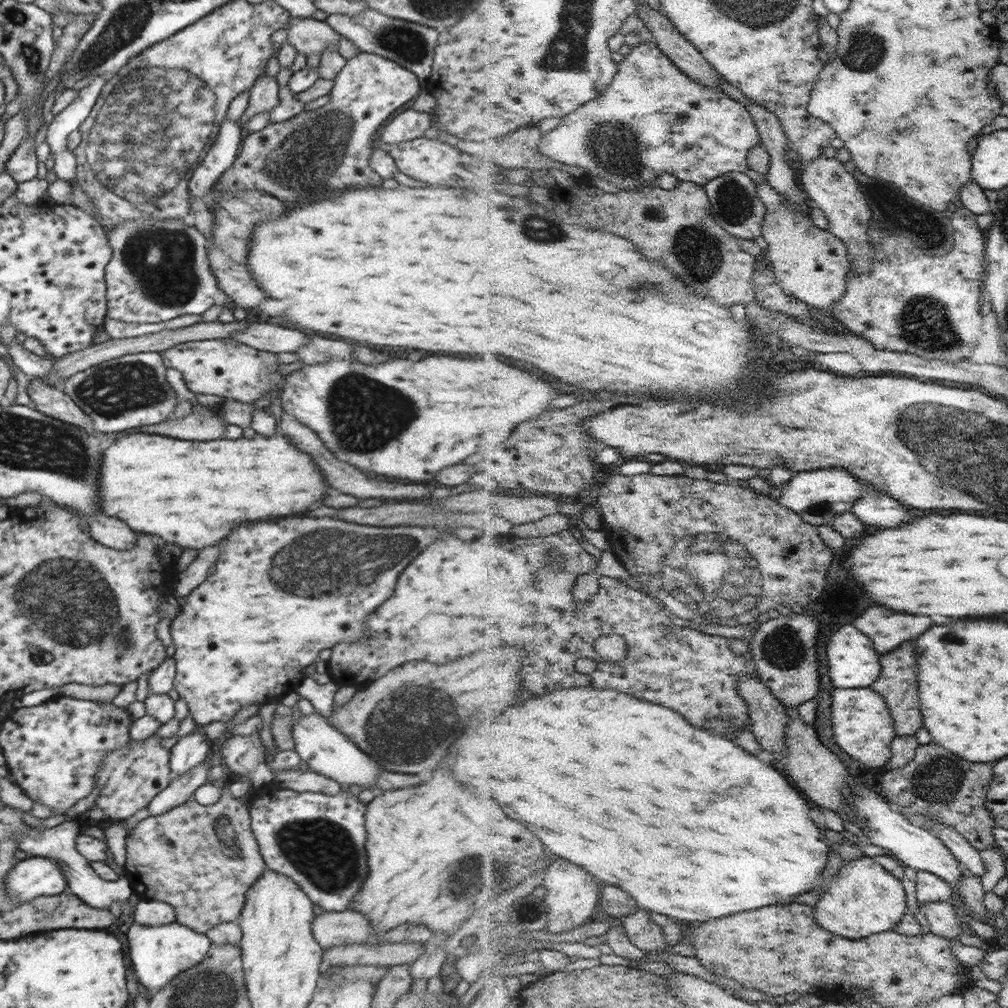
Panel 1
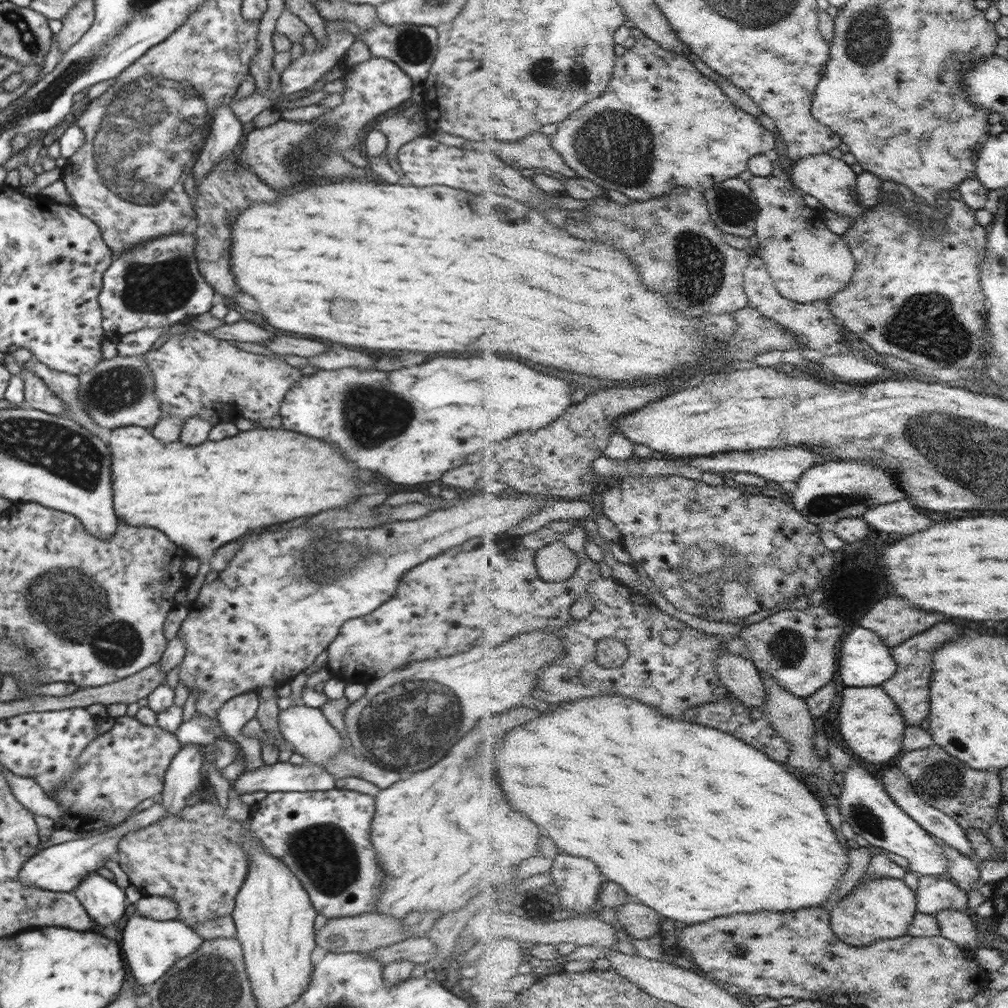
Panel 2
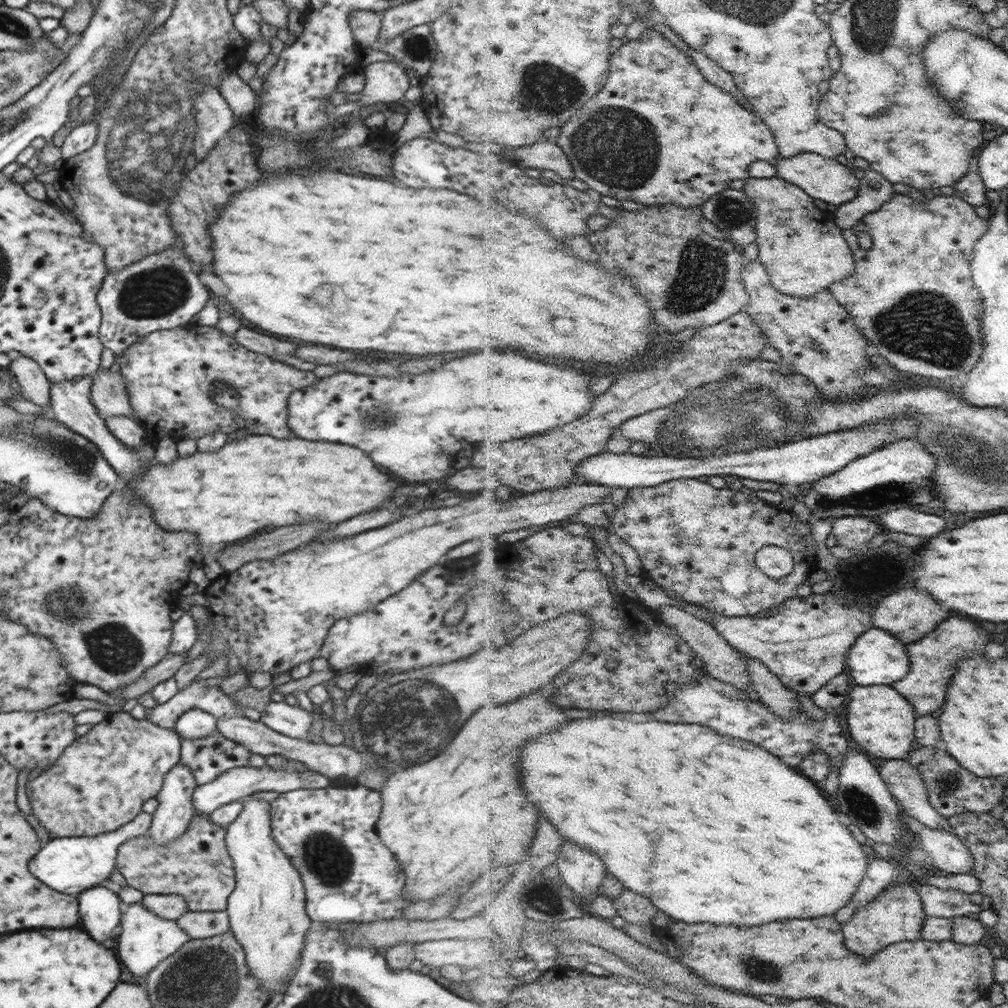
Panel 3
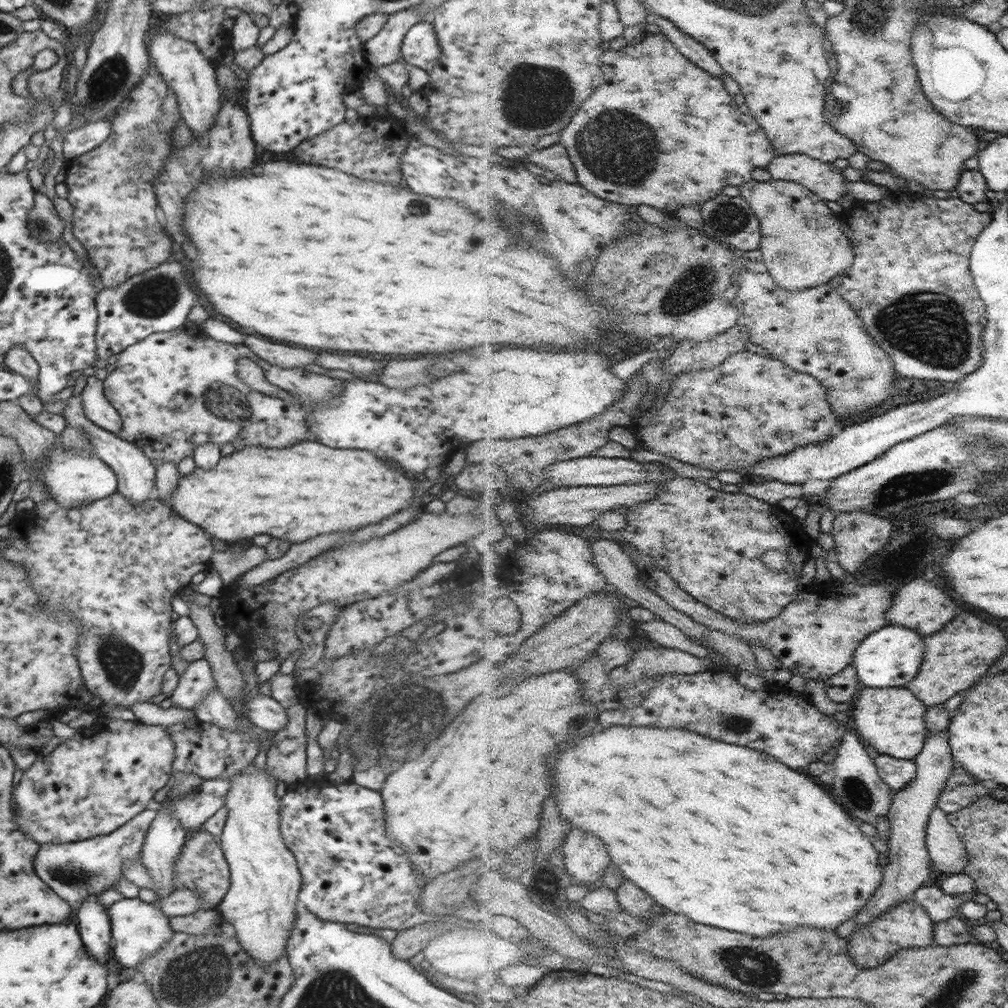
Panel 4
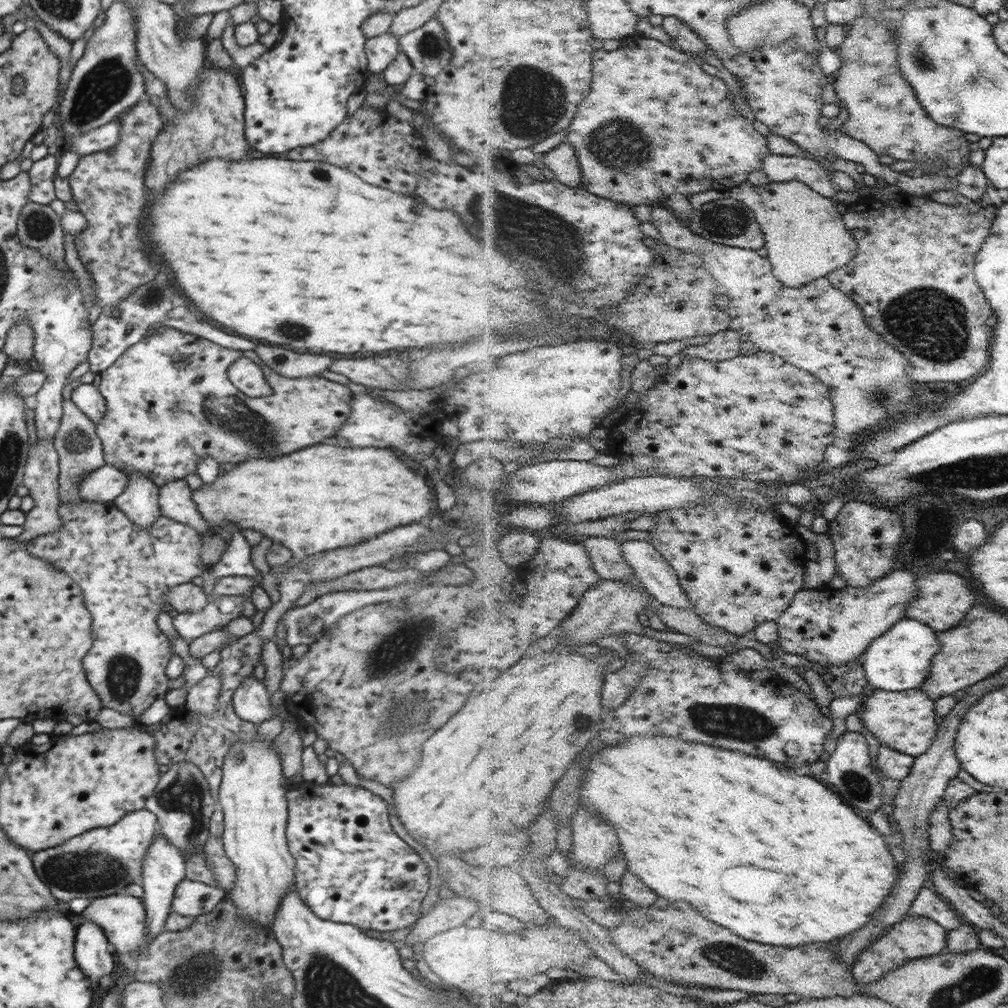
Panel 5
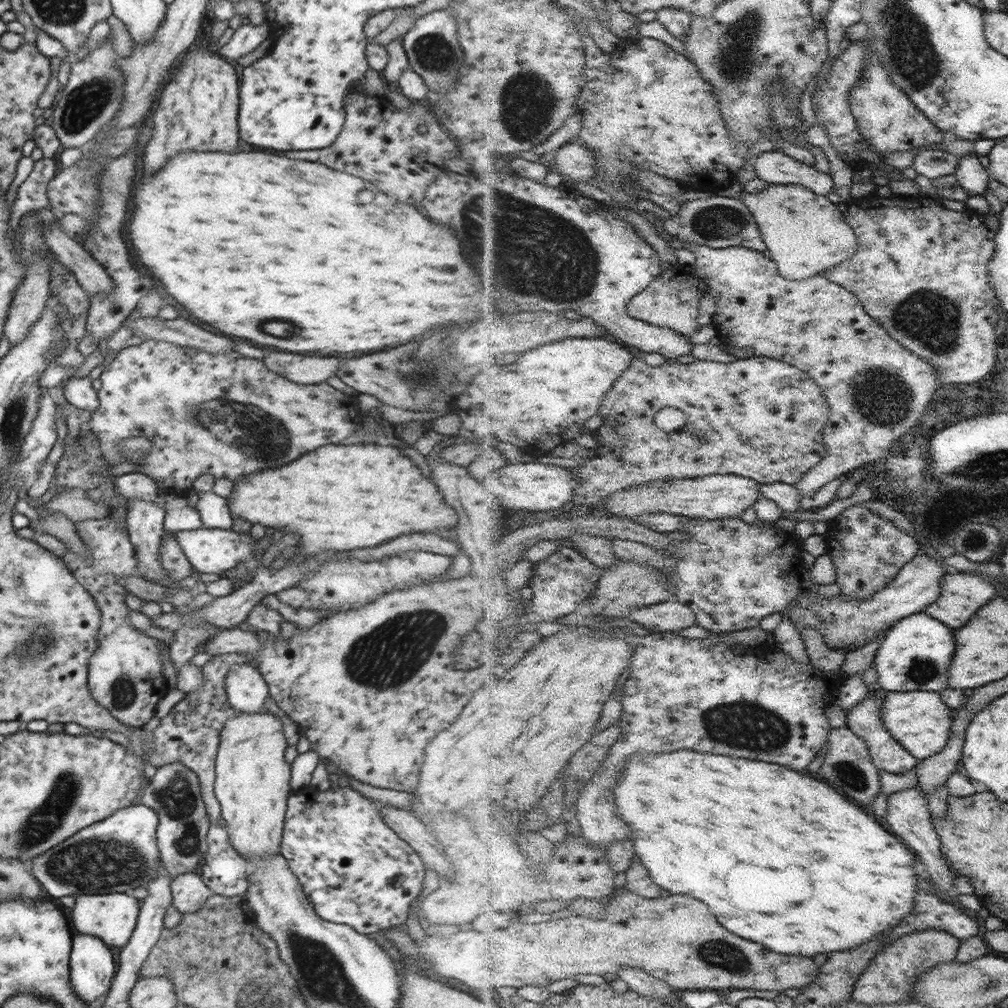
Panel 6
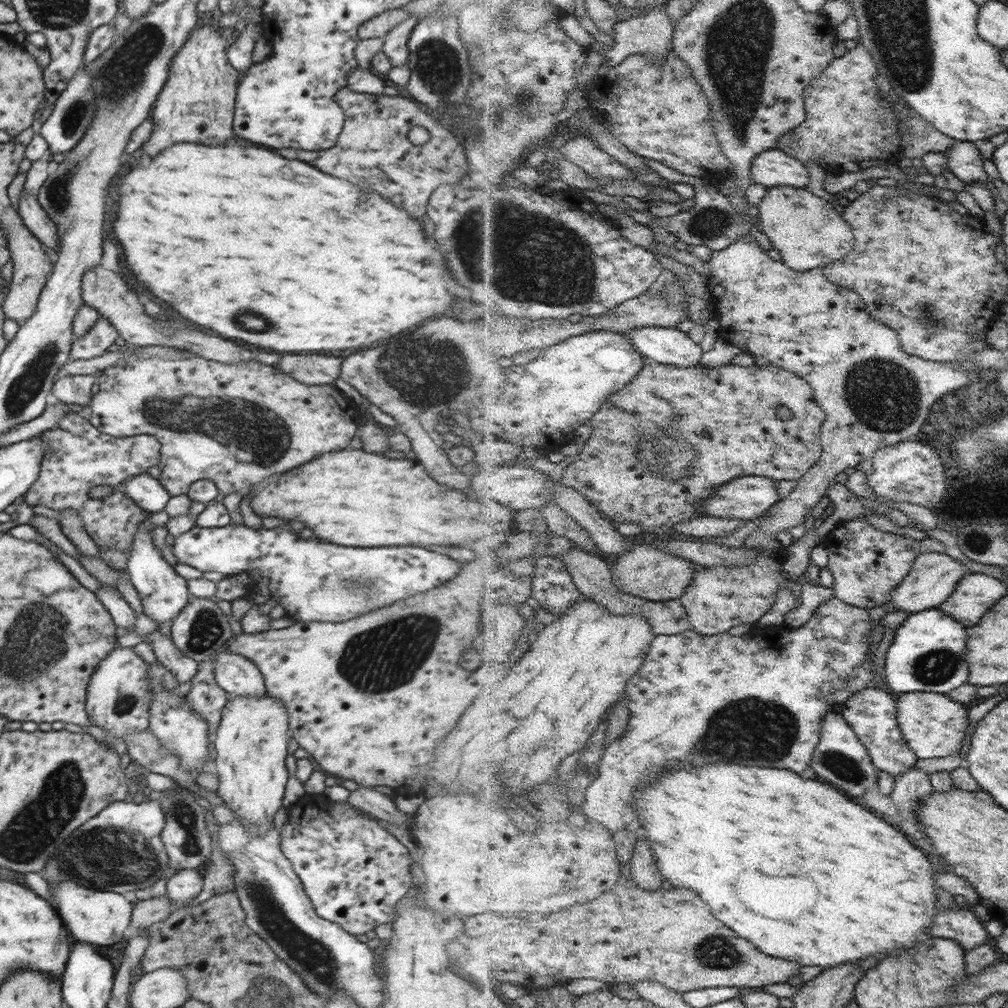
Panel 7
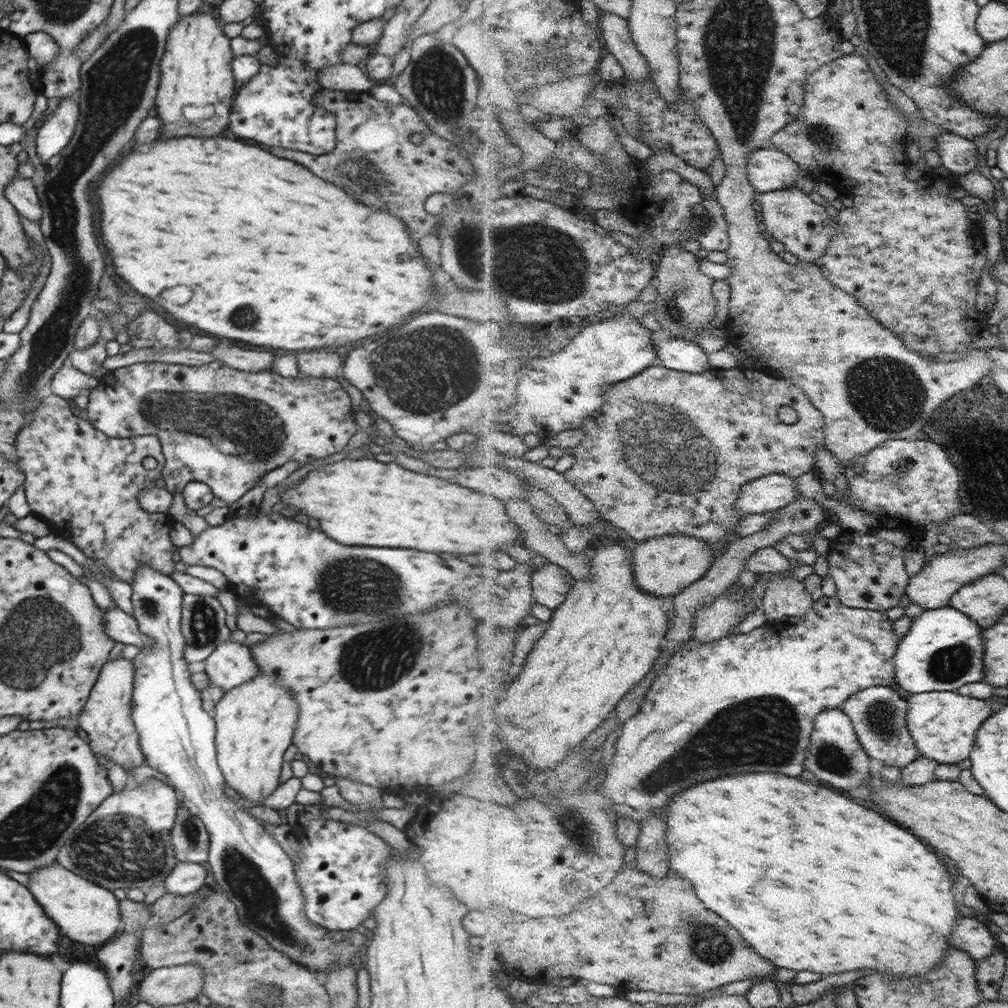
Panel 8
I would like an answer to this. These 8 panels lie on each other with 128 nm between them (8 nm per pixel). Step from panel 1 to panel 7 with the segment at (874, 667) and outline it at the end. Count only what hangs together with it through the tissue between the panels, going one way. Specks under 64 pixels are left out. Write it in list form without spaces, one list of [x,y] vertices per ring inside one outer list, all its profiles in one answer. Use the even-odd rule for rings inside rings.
[[[936,609],[912,613],[897,631],[897,637],[887,656],[887,678],[889,686],[898,693],[940,693],[944,694],[962,686],[968,680],[966,664],[966,642],[968,632],[962,622],[952,615]]]

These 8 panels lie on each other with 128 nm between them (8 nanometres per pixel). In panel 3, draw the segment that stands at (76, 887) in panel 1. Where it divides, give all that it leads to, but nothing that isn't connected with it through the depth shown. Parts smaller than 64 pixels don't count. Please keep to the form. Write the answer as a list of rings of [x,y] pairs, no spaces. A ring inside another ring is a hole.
[[[102,885],[93,886],[76,897],[79,899],[79,916],[82,922],[80,929],[86,930],[92,940],[104,944],[104,940],[112,938],[112,930],[121,922],[123,902],[116,893]]]

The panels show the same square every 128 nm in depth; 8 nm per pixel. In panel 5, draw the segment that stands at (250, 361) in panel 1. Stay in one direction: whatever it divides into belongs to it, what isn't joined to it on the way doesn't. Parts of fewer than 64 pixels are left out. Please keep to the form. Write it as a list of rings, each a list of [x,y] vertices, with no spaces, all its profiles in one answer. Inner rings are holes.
[[[165,326],[157,328],[150,337],[129,346],[125,351],[110,369],[100,373],[99,391],[106,399],[106,412],[98,424],[95,424],[96,435],[102,443],[106,465],[121,471],[137,470],[151,478],[159,487],[187,478],[191,472],[197,470],[199,461],[207,456],[228,468],[240,462],[242,452],[232,452],[232,448],[226,448],[226,444],[230,442],[230,434],[224,430],[242,435],[246,442],[258,444],[262,450],[268,448],[268,444],[272,444],[272,452],[276,456],[284,456],[300,448],[318,444],[320,440],[328,442],[326,438],[334,437],[351,413],[350,398],[354,394],[350,394],[350,389],[346,385],[324,380],[319,376],[286,378],[265,365],[255,350],[224,348],[208,339]],[[241,357],[249,359],[262,369],[265,381],[272,388],[270,396],[246,396],[230,382],[227,372]]]

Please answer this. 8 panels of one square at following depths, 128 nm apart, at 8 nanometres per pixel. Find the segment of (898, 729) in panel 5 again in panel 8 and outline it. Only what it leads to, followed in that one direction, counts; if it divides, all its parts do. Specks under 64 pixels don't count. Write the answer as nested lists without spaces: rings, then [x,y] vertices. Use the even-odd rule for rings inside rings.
[[[933,691],[912,693],[910,703],[909,727],[917,740],[921,753],[926,758],[940,763],[957,764],[966,760],[976,740],[976,730],[992,714],[992,704],[978,698],[967,697],[956,691]]]

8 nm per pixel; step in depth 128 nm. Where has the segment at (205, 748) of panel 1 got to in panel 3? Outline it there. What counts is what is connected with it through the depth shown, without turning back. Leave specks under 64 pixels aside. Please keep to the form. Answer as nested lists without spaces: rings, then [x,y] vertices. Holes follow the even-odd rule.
[[[181,762],[164,776],[162,790],[156,796],[158,809],[146,833],[156,845],[166,845],[184,834],[196,814],[192,794],[197,786],[194,775]]]

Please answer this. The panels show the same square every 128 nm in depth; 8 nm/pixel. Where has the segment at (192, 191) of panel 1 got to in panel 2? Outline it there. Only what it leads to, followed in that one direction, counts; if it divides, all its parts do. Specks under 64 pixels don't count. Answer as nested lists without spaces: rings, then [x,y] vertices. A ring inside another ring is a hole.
[[[229,105],[214,107],[207,143],[192,166],[196,182],[204,178],[215,164],[239,150],[244,138],[242,128],[244,126]]]

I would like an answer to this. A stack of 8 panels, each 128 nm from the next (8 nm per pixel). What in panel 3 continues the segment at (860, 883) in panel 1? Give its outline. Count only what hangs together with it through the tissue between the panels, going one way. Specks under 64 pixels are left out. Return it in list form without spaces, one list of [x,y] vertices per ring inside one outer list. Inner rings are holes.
[[[914,880],[891,885],[868,907],[858,911],[858,915],[852,921],[845,922],[845,935],[850,950],[871,958],[892,944],[921,940],[927,918],[924,903]]]

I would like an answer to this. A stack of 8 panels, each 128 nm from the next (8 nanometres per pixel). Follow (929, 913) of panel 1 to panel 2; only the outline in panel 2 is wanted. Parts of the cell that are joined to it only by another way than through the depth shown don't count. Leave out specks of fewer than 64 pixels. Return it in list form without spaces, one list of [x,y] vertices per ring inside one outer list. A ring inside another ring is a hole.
[[[944,910],[934,913],[934,918],[940,925],[940,932],[946,938],[957,943],[965,950],[978,949],[978,931],[970,919],[963,911]]]

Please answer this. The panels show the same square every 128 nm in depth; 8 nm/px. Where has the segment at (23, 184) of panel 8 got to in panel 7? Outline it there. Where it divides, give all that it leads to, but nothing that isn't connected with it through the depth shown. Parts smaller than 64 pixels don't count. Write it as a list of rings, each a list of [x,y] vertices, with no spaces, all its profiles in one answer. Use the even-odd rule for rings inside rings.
[[[22,191],[19,195],[18,212],[30,232],[46,246],[58,250],[57,226],[40,206],[37,197]]]

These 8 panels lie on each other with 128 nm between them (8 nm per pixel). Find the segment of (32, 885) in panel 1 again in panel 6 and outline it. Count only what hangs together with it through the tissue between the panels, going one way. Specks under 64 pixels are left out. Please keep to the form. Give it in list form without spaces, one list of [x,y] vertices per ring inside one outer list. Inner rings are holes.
[[[137,804],[120,808],[111,817],[90,824],[70,839],[37,856],[28,870],[44,890],[54,898],[76,893],[125,893],[146,886],[161,868],[161,852],[157,846],[159,817],[154,810]]]

